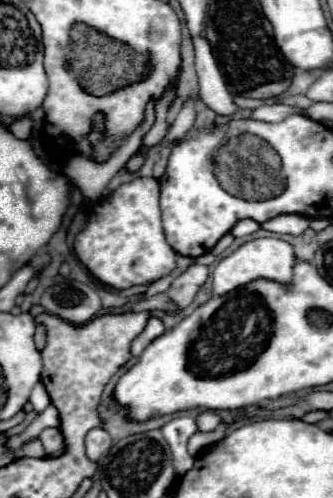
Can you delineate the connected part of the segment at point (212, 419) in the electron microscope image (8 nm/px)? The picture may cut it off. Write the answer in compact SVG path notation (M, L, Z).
M202 412L202 414L196 416L196 424L198 424L200 432L208 432L208 430L214 430L220 424L220 418L212 412Z

